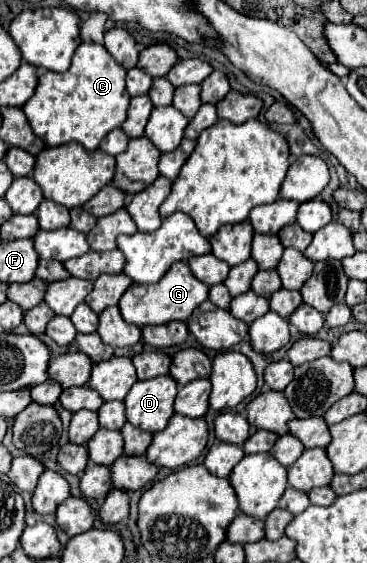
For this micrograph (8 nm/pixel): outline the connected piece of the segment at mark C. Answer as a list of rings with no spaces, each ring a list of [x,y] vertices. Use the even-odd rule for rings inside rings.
[[[85,42],[77,48],[67,72],[45,72],[37,90],[23,106],[33,132],[47,144],[59,146],[79,142],[87,150],[97,150],[101,140],[119,128],[127,116],[129,100],[125,90],[127,70],[107,52],[103,44]]]

